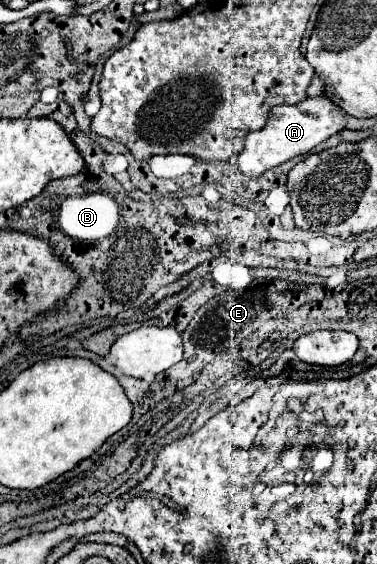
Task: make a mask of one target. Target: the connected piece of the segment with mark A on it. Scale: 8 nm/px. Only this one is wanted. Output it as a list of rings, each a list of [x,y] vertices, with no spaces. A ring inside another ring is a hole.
[[[324,95],[308,97],[296,105],[274,107],[268,115],[268,123],[260,131],[248,133],[244,151],[236,155],[236,167],[250,177],[262,175],[264,171],[278,167],[282,161],[288,161],[296,155],[306,155],[334,133],[340,133],[344,127],[344,113]]]

